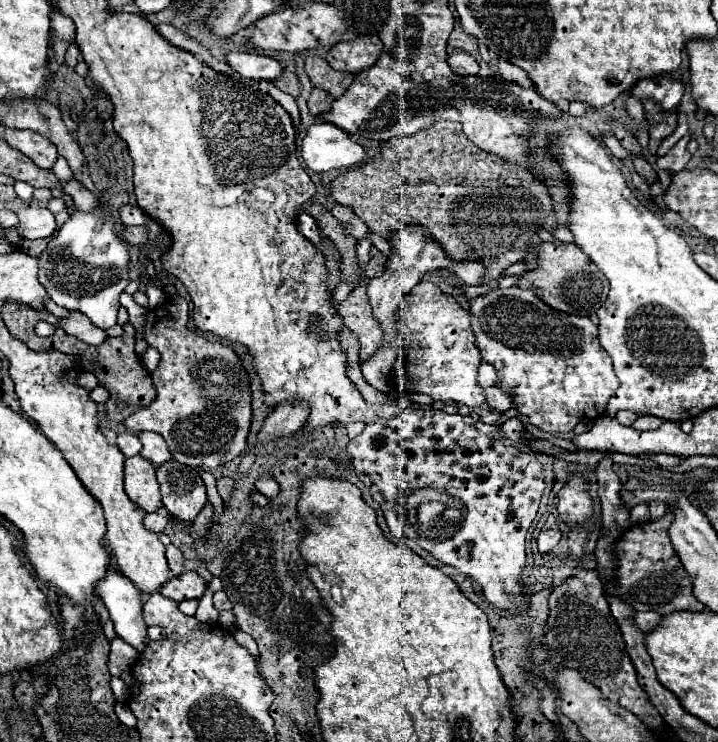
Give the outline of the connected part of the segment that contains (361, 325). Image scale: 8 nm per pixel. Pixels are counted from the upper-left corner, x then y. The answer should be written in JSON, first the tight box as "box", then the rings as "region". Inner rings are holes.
{"box":[338,280,382,358],"region":[[[364,280],[352,294],[342,302],[338,314],[344,318],[344,326],[356,332],[360,340],[360,358],[368,358],[378,350],[378,342],[382,342],[382,330],[374,326],[374,316],[370,314],[370,304],[366,302],[366,282]]]}

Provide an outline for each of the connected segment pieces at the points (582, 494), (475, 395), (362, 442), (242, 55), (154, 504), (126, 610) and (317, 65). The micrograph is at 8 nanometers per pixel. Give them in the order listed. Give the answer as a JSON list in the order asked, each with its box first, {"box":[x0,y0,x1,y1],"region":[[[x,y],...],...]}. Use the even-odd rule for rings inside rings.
[{"box":[558,478,592,522],"region":[[[580,478],[570,480],[558,492],[558,512],[564,522],[584,522],[592,514],[592,498],[586,492],[586,484]]]},{"box":[392,280,500,424],"region":[[[422,280],[400,304],[398,308],[398,324],[402,330],[402,342],[398,345],[398,356],[394,364],[392,382],[400,392],[422,392],[432,400],[440,402],[462,402],[474,414],[480,416],[482,422],[494,424],[500,420],[500,414],[492,412],[482,396],[482,388],[476,384],[476,372],[480,366],[480,350],[474,344],[474,334],[470,330],[470,314],[448,294],[444,294],[436,284]]]},{"box":[346,408,546,610],"region":[[[406,408],[390,420],[382,418],[376,424],[368,424],[360,436],[350,440],[346,452],[352,458],[358,478],[368,486],[372,498],[380,504],[392,530],[400,524],[404,534],[428,550],[434,558],[474,578],[494,606],[512,610],[524,602],[518,580],[526,564],[526,532],[538,512],[540,498],[546,488],[542,464],[538,462],[536,452],[502,438],[480,434],[474,426],[466,424],[460,414],[448,414],[434,408]],[[426,484],[434,484],[452,494],[455,499],[451,501],[451,506],[440,500],[422,500],[412,506],[412,500],[408,500],[412,492],[400,492],[402,488],[416,490]]]},{"box":[226,52,282,80],"region":[[[228,52],[226,64],[240,76],[254,80],[274,80],[282,74],[282,68],[276,60],[248,52]]]},{"box":[124,456,162,512],"region":[[[132,456],[124,464],[124,490],[132,502],[144,512],[154,512],[162,506],[160,486],[156,482],[156,468],[146,458]]]},{"box":[96,566,148,652],"region":[[[108,566],[106,576],[96,584],[96,594],[106,604],[110,618],[114,620],[116,634],[134,646],[138,652],[146,648],[148,634],[142,618],[142,596],[132,582]]]},{"box":[304,56,354,98],"region":[[[308,56],[304,62],[304,70],[306,70],[312,86],[326,90],[332,98],[340,98],[354,80],[354,74],[336,72],[330,68],[330,64],[326,60],[322,60],[318,56]]]}]

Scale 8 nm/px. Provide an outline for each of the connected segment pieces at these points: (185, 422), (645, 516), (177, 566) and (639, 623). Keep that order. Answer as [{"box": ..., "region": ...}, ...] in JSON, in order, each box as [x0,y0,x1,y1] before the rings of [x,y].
[{"box":[126,294,252,468],"region":[[[178,294],[174,298],[166,298],[164,304],[160,304],[154,310],[148,310],[146,324],[142,338],[148,346],[156,348],[160,352],[160,362],[152,370],[152,380],[156,386],[156,398],[150,406],[138,408],[136,414],[126,418],[126,428],[130,432],[144,432],[152,430],[158,432],[176,462],[192,466],[192,468],[218,468],[220,464],[226,464],[242,454],[246,448],[246,436],[250,432],[252,422],[252,394],[250,394],[250,378],[242,368],[242,358],[234,352],[232,346],[210,342],[204,336],[188,330],[186,326],[186,300]]]},{"box":[630,504,650,526],"region":[[[638,504],[630,510],[630,524],[636,526],[636,524],[642,524],[642,522],[648,522],[650,520],[650,510],[646,504]]]},{"box":[166,544,184,576],"region":[[[168,544],[166,546],[166,558],[168,558],[168,566],[170,566],[172,576],[182,574],[182,570],[184,570],[184,556],[182,556],[180,548],[176,548],[174,544]]]},{"box":[634,612,660,632],"region":[[[634,612],[634,626],[640,630],[640,632],[650,632],[656,628],[656,624],[660,622],[660,614],[654,614],[654,612]]]}]

